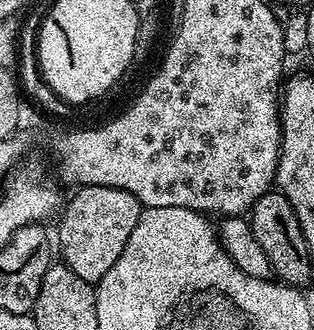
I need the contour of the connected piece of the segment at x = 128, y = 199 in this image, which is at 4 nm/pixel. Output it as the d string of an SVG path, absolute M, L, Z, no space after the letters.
M86 184L75 189L76 192L72 197L67 197L66 205L63 207L60 220L60 244L58 240L58 252L62 255L62 263L70 270L74 270L74 274L78 274L78 278L82 278L82 282L90 285L97 285L100 279L110 271L110 266L114 266L114 262L118 262L118 258L122 255L122 250L126 250L126 242L130 242L130 234L134 231L134 226L138 226L138 218L140 217L142 206L138 202L138 198L134 198L134 194L130 194L121 188L114 186L98 186L97 184Z

